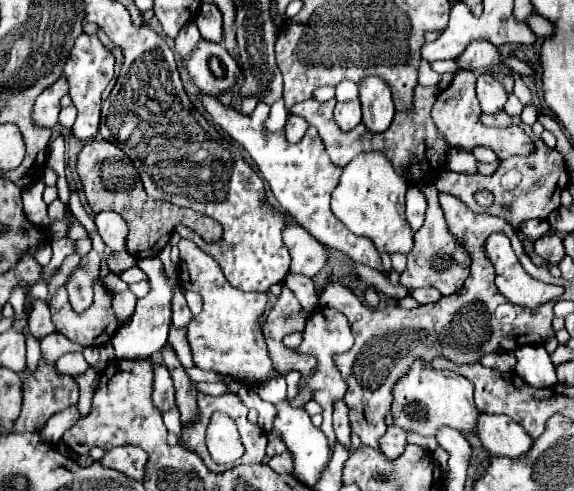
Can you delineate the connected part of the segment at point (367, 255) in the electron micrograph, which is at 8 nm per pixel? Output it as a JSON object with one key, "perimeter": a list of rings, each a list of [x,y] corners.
{"perimeter":[[[198,92],[198,100],[202,104],[204,114],[208,114],[220,130],[224,130],[238,144],[242,144],[244,150],[254,158],[262,176],[268,180],[274,198],[280,202],[282,210],[292,220],[296,220],[298,226],[302,226],[306,232],[310,232],[318,242],[350,256],[354,262],[366,264],[366,266],[382,272],[382,260],[380,260],[380,254],[374,250],[374,244],[368,238],[358,238],[358,236],[350,234],[350,230],[346,230],[346,226],[342,222],[338,222],[338,218],[334,218],[334,214],[330,210],[330,194],[336,188],[336,184],[340,182],[342,168],[336,166],[330,160],[330,156],[326,154],[326,148],[318,136],[318,130],[314,130],[310,126],[306,132],[306,138],[302,138],[298,144],[288,144],[284,138],[284,130],[278,134],[270,134],[270,136],[264,134],[262,122],[266,120],[270,106],[266,106],[262,102],[256,106],[252,116],[244,116],[244,114],[224,106],[218,98],[208,96],[204,92]]]}

